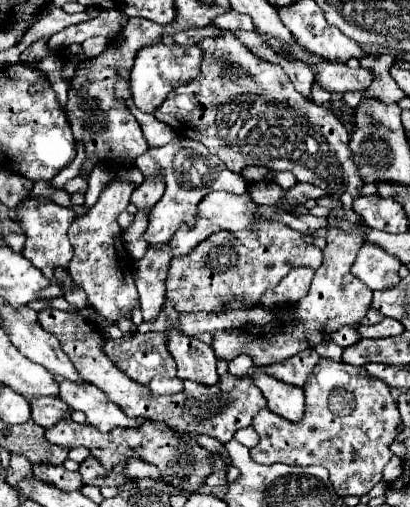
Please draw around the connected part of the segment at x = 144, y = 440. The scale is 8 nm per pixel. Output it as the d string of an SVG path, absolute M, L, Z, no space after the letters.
M62 419L52 429L48 429L44 435L50 443L66 447L66 449L78 447L78 445L88 447L90 453L98 457L102 465L106 465L106 469L122 469L126 457L142 457L144 461L158 465L162 477L166 477L170 485L184 489L184 491L194 491L200 483L204 483L204 479L210 473L210 461L206 461L208 451L200 447L196 441L190 441L190 443L182 441L178 435L172 433L172 429L168 429L168 425L162 425L160 421L144 421L142 425L134 429L114 427L102 433L100 429L92 425L78 425L72 419Z

